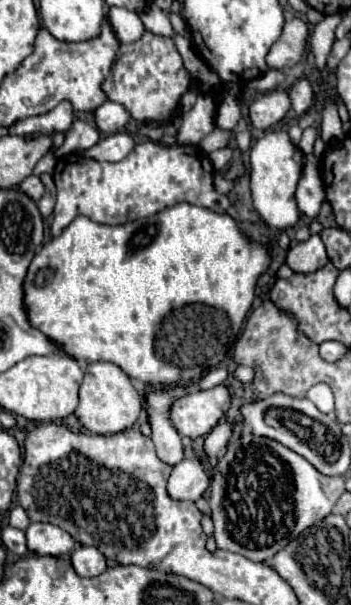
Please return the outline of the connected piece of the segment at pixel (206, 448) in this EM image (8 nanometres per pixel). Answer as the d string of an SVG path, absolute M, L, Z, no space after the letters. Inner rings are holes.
M225 421L225 423L219 423L207 437L205 437L205 445L203 445L203 459L205 461L211 461L215 459L229 443L231 439L231 421Z

